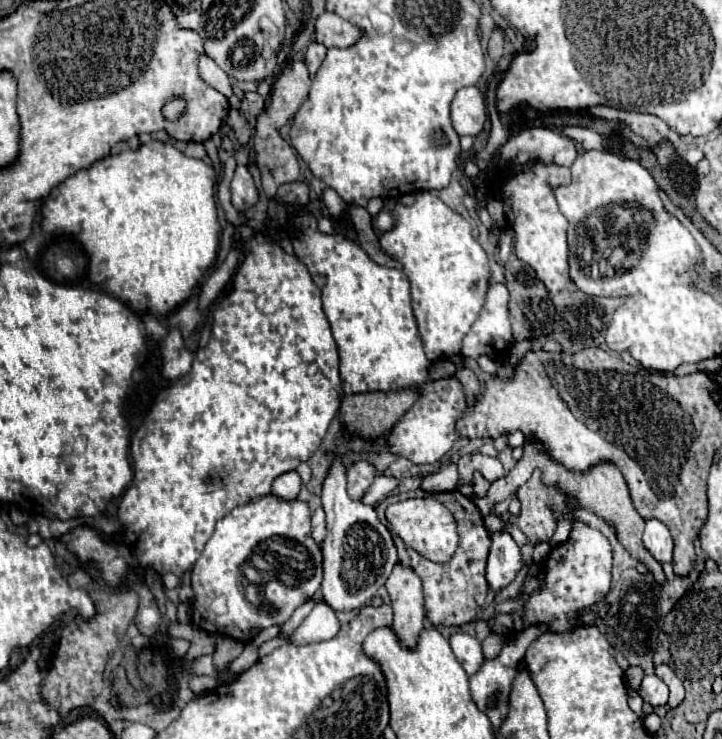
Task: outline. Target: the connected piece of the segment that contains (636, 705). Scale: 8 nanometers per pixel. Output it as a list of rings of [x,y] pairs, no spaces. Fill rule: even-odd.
[[[629,689],[628,703],[631,709],[638,715],[638,717],[643,720],[646,716],[642,711],[644,701],[637,691]]]

